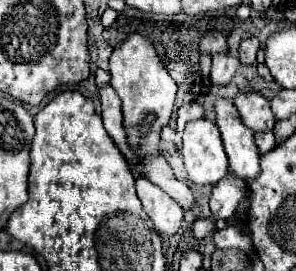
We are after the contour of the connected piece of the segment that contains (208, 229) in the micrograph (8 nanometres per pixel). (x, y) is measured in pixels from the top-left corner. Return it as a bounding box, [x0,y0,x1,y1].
[192,217,216,239]

